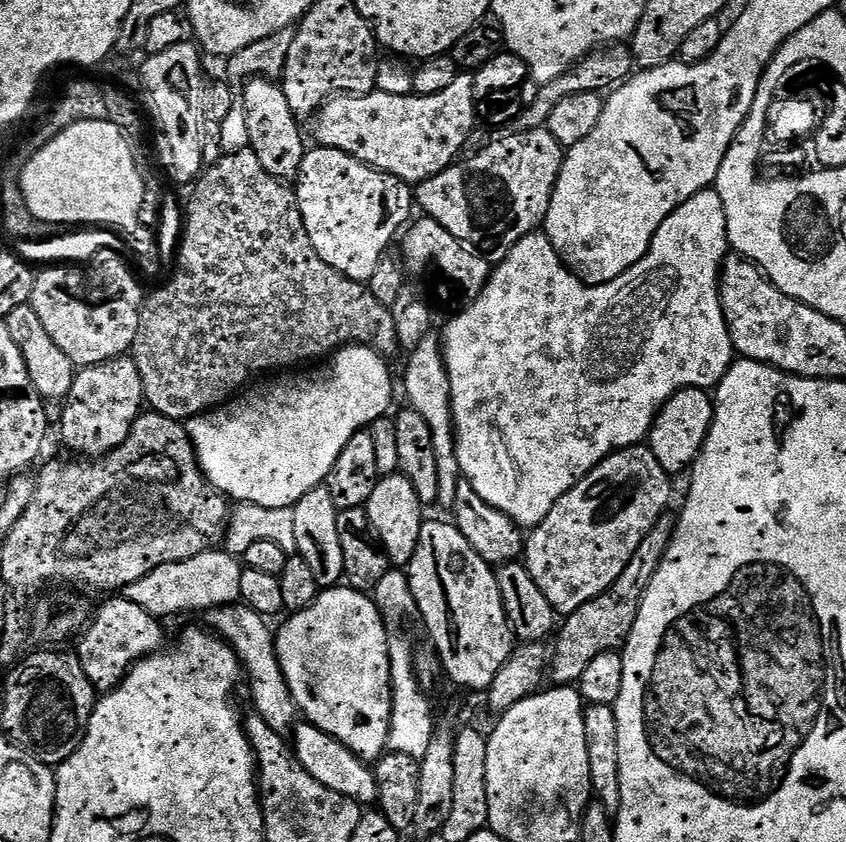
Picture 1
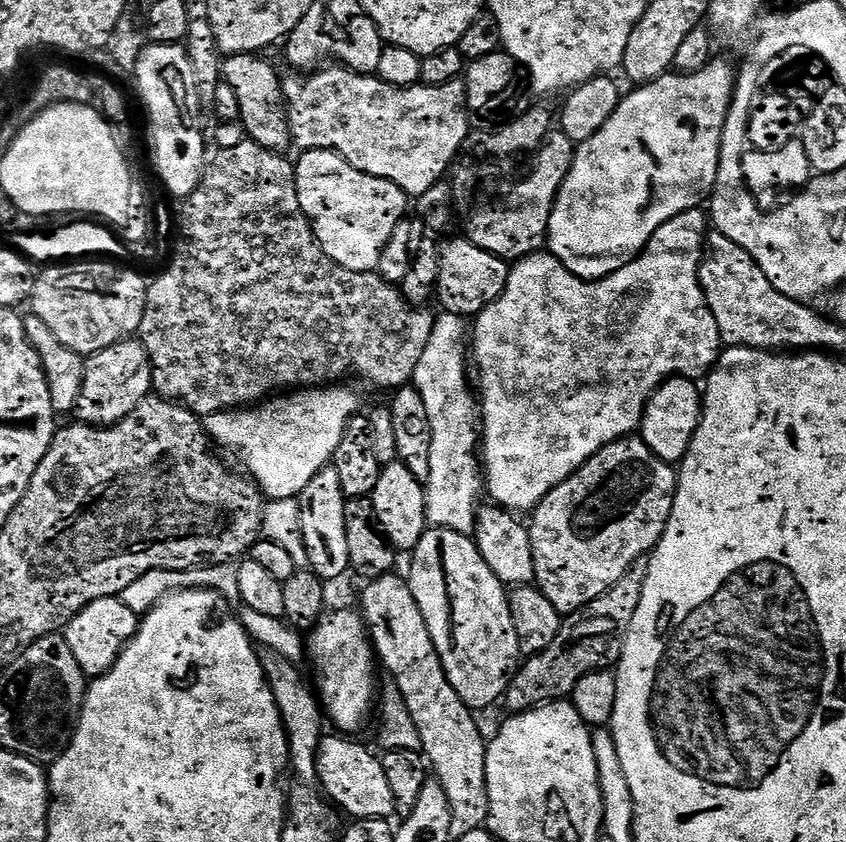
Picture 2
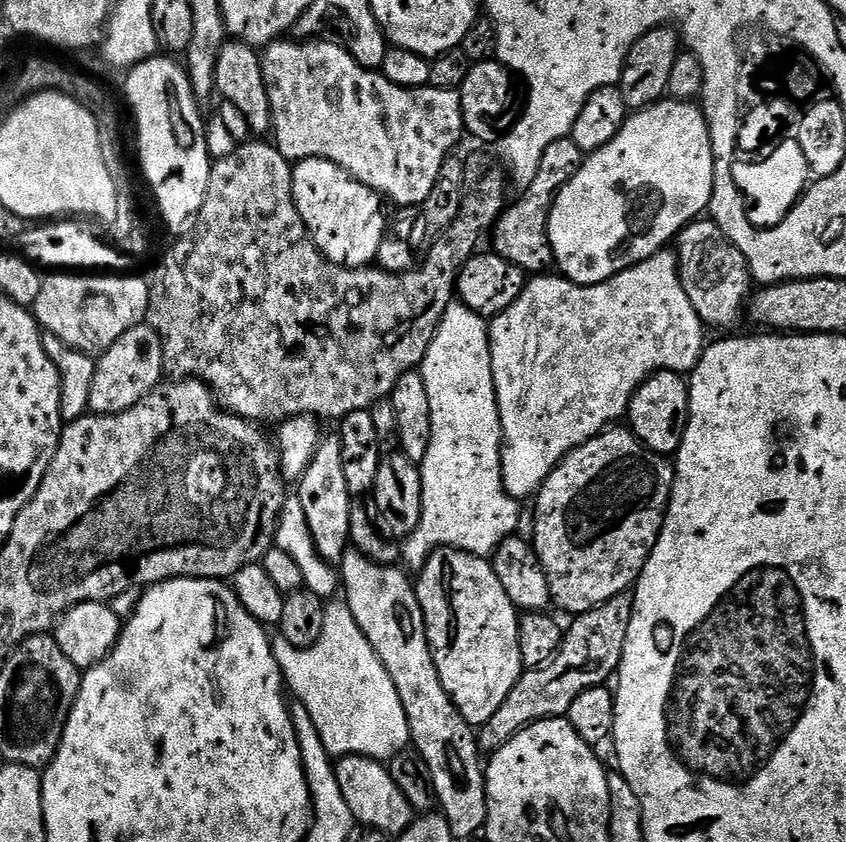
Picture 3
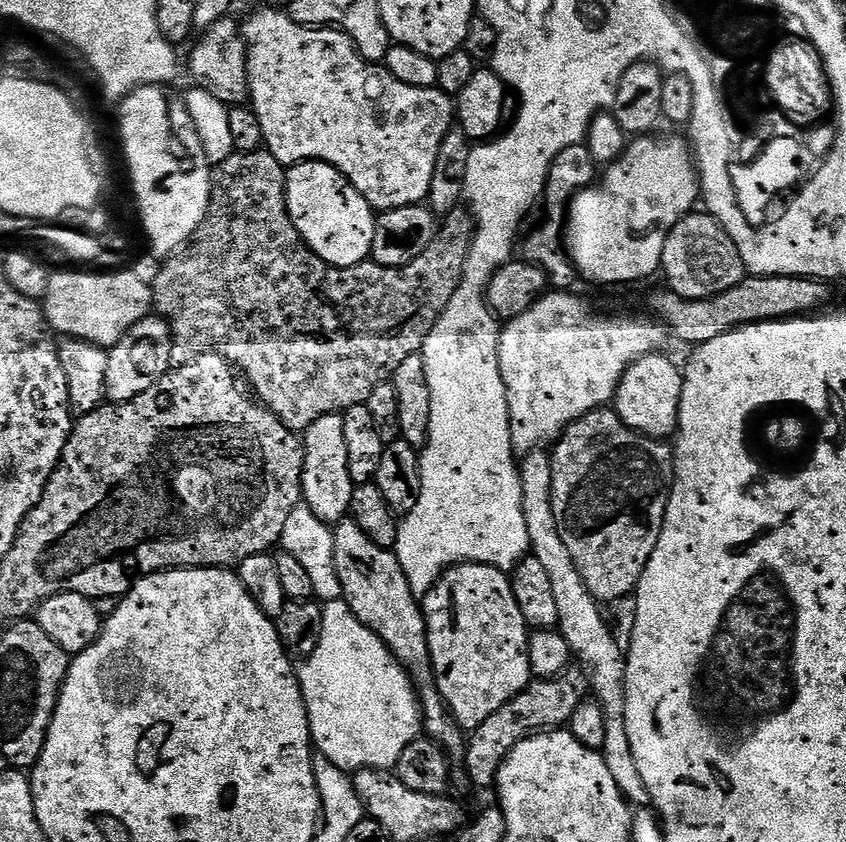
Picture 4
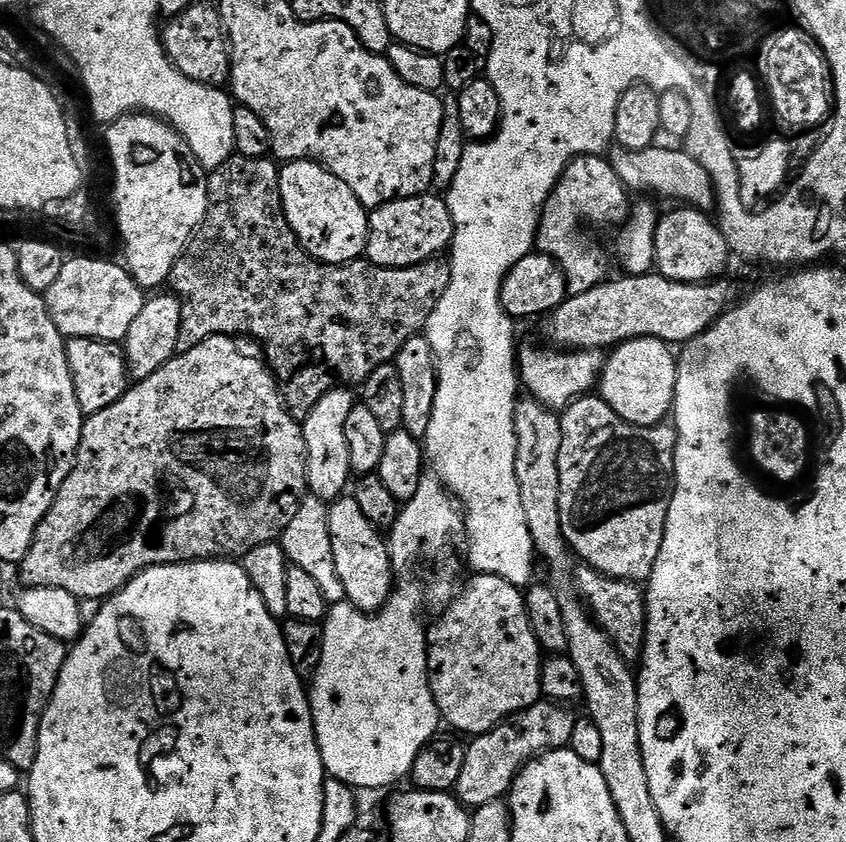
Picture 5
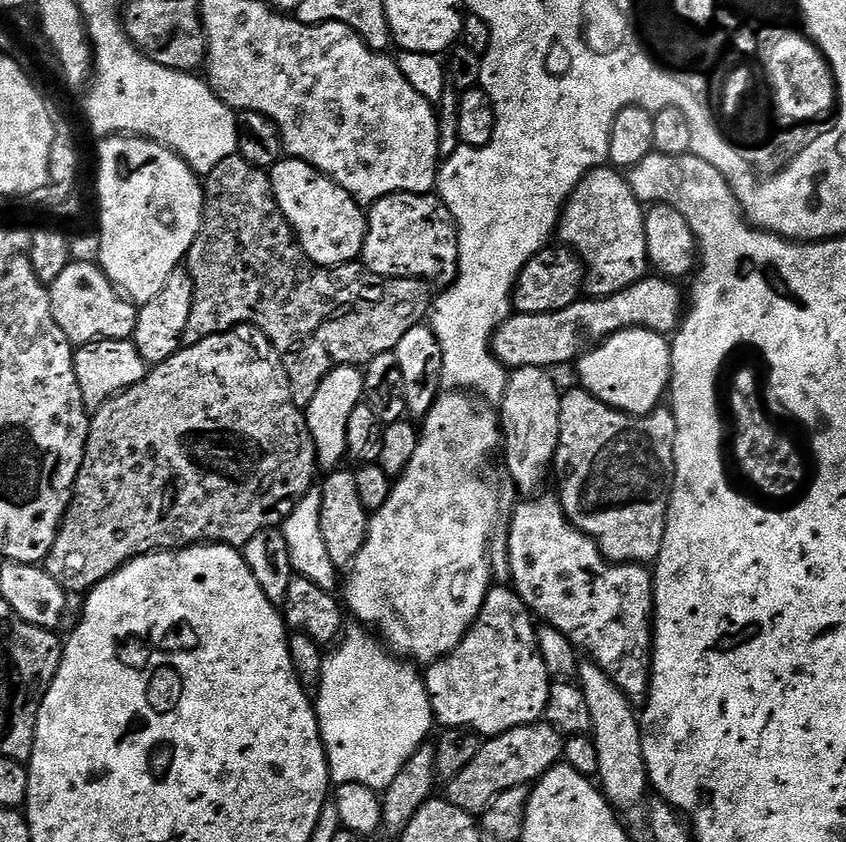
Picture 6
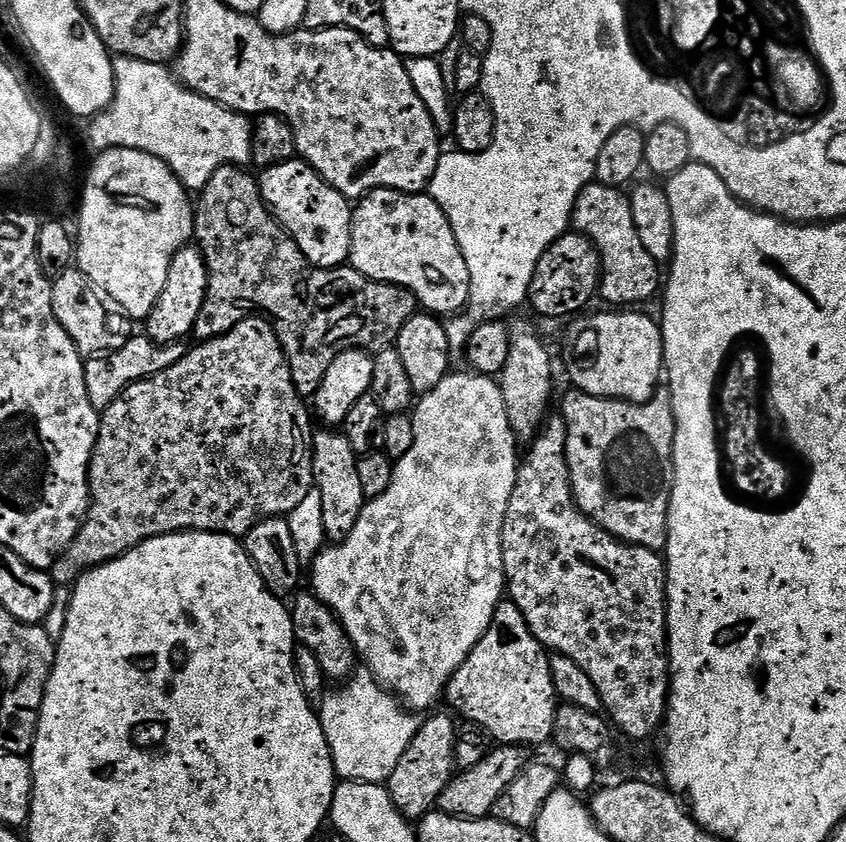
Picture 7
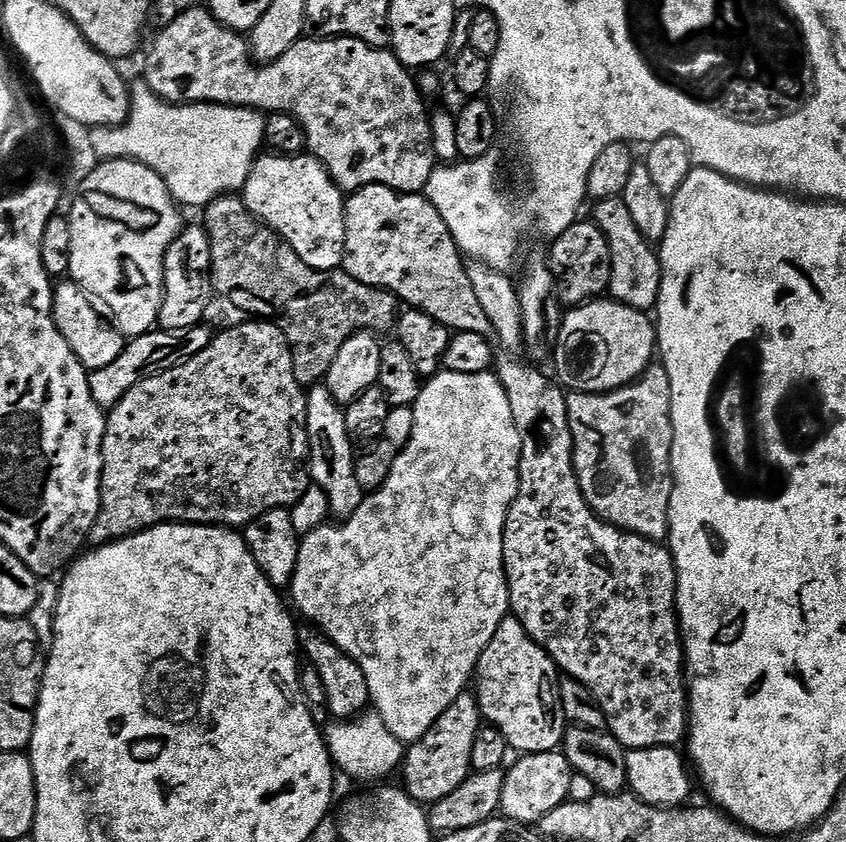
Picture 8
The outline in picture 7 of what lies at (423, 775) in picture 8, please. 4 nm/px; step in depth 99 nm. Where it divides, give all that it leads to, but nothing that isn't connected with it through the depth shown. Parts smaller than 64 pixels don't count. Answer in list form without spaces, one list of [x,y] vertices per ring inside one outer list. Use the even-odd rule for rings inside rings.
[[[437,711],[437,716],[429,715],[421,723],[418,734],[414,734],[414,742],[406,746],[406,754],[398,761],[394,774],[386,781],[386,787],[393,799],[394,806],[409,822],[418,822],[427,812],[433,811],[439,805],[442,790],[456,775],[456,738],[458,724],[451,720],[453,717],[447,711]]]

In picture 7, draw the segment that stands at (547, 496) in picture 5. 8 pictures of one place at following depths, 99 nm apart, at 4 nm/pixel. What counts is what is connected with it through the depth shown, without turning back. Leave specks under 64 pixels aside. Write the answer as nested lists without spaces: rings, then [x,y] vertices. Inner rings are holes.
[[[528,320],[511,321],[508,329],[508,357],[506,366],[498,377],[498,383],[502,398],[506,402],[506,414],[510,418],[513,434],[521,445],[531,445],[550,412],[548,403],[552,400],[552,356],[548,353],[547,346],[540,341],[535,326]]]

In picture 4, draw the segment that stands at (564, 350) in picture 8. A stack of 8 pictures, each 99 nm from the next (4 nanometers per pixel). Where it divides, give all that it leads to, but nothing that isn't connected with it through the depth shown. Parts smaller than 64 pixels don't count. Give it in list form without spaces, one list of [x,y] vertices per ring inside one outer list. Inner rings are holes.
[[[649,354],[629,364],[616,391],[614,411],[621,422],[645,438],[664,440],[680,427],[680,399],[684,377],[665,354]]]

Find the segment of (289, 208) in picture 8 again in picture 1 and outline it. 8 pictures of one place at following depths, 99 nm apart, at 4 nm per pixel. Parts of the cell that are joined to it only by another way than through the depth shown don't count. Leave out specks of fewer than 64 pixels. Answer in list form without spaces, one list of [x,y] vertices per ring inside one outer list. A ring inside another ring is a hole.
[[[323,146],[313,149],[305,151],[295,185],[306,234],[310,234],[310,242],[322,262],[334,266],[346,278],[367,282],[385,259],[384,251],[391,246],[396,231],[398,236],[413,219],[413,185],[363,164],[342,150]]]

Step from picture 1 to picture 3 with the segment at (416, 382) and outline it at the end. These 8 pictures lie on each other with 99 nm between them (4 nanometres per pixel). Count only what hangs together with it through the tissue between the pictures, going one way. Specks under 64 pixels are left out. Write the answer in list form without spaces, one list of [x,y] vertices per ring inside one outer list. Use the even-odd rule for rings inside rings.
[[[452,303],[446,314],[442,314],[442,322],[418,369],[430,397],[432,433],[430,450],[426,450],[426,458],[418,465],[422,482],[422,514],[418,526],[402,544],[403,563],[412,570],[423,568],[435,548],[457,548],[475,556],[491,557],[496,547],[519,529],[516,527],[520,524],[522,504],[507,492],[502,478],[500,407],[494,390],[488,329],[481,313],[471,312],[465,304]]]

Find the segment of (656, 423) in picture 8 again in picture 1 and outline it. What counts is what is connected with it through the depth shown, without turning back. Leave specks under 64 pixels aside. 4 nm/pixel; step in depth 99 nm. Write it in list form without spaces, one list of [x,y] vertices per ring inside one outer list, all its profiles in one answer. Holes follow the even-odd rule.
[[[647,446],[623,448],[617,452],[611,452],[601,464],[594,466],[594,470],[590,470],[590,474],[586,474],[570,491],[562,494],[562,498],[558,498],[558,502],[554,502],[550,514],[546,514],[546,518],[542,518],[542,522],[527,533],[522,563],[528,568],[530,578],[534,578],[534,582],[538,582],[538,590],[542,590],[542,594],[546,594],[546,602],[550,602],[550,606],[554,606],[557,614],[567,618],[571,612],[577,612],[586,602],[601,596],[616,581],[618,574],[622,574],[622,570],[626,570],[626,562],[630,562],[630,558],[634,558],[634,550],[638,550],[642,538],[646,538],[646,534],[650,534],[652,527],[669,511],[668,503],[672,500],[672,480],[673,477],[666,470],[662,470],[658,458],[654,458],[651,448]]]

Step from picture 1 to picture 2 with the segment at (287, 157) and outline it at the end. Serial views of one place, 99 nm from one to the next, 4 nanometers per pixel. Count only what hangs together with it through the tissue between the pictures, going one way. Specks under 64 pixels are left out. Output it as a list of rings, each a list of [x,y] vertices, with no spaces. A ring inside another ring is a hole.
[[[260,54],[227,57],[222,64],[222,80],[238,97],[239,123],[244,129],[245,137],[266,150],[284,154],[289,151],[287,148],[293,147],[288,105],[284,102],[284,85],[275,66],[264,58]]]

